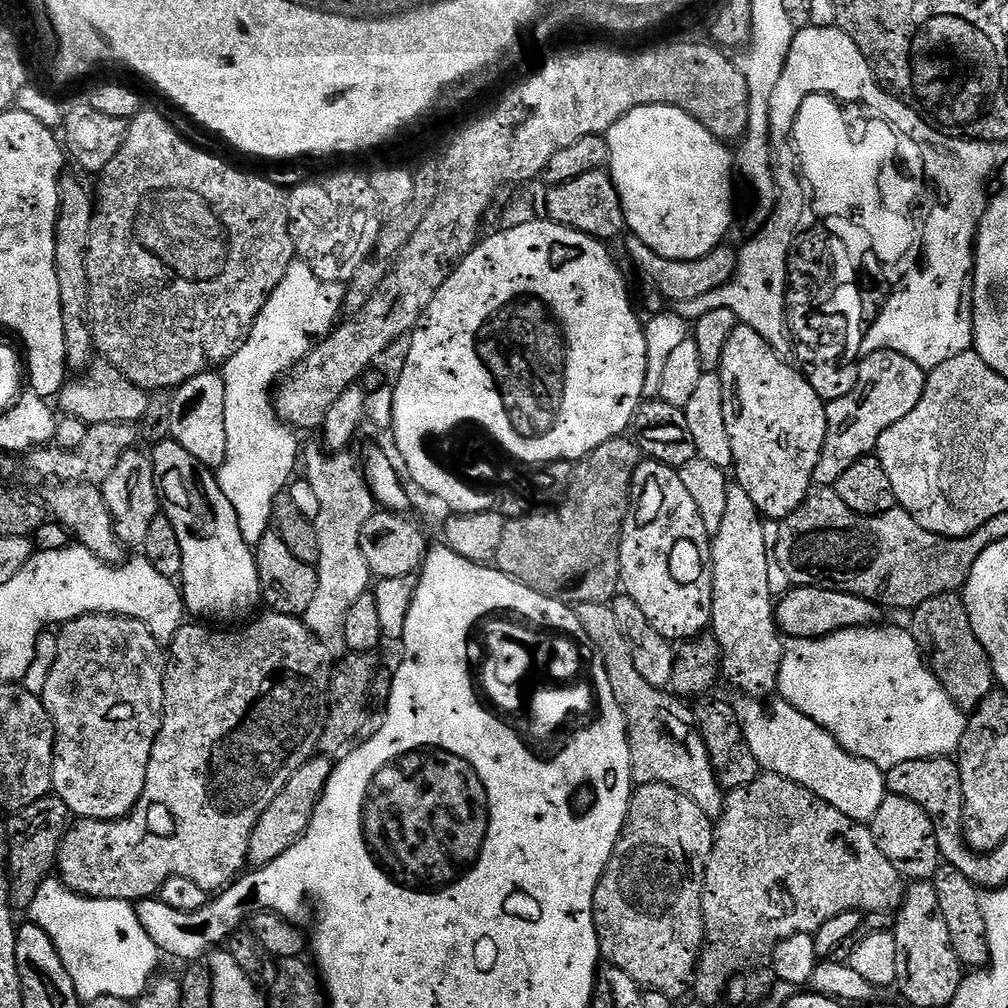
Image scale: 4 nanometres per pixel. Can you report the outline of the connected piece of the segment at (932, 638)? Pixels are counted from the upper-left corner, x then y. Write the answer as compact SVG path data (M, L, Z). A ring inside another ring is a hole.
M955 592L938 594L922 602L911 616L910 631L920 647L924 663L936 675L938 682L942 682L946 694L950 694L950 698L965 714L975 712L980 703L993 692L994 677L986 650L970 626L963 595Z

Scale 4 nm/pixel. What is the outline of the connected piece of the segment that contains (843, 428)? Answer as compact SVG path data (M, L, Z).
M875 352L865 360L859 361L858 382L849 396L827 401L826 438L818 466L812 475L813 481L820 486L834 486L854 462L864 456L873 455L876 444L894 422L902 422L924 393L925 369L910 362L897 352Z

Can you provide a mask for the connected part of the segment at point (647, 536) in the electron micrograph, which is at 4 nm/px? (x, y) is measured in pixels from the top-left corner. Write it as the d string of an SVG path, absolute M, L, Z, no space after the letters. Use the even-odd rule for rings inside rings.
M645 459L632 479L632 498L620 539L620 583L623 595L638 602L650 626L673 642L697 639L712 623L712 542L694 498L686 490L679 471L657 460Z

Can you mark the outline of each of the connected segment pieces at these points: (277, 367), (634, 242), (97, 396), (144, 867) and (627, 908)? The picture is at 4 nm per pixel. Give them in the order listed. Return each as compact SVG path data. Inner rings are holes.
M293 260L286 278L278 282L262 306L244 345L222 366L226 386L226 462L218 469L218 479L222 494L230 498L234 514L238 514L242 538L250 545L255 546L264 537L274 502L289 487L292 471L297 471L302 456L297 433L276 414L274 389L281 377L337 327L344 293L341 285L314 282L308 261Z
M629 235L623 241L628 256L648 275L648 280L670 302L689 302L690 299L699 298L709 294L712 290L718 290L723 284L730 283L736 273L737 249L729 246L716 248L710 254L706 254L697 260L671 260L646 246L634 235Z
M96 358L79 375L65 383L60 389L58 403L64 416L73 416L88 425L102 422L136 424L143 421L147 413L148 398L149 393L134 386L134 382L130 382L122 370L118 370L106 359Z
M271 610L265 613L265 616L257 615L247 626L237 627L240 628L237 632L215 632L212 629L215 627L205 626L200 622L181 624L178 634L172 639L170 645L170 659L167 661L164 673L164 721L154 742L154 750L150 754L150 766L146 770L146 786L142 790L142 798L123 820L77 819L69 827L63 842L60 843L58 876L71 892L88 896L92 900L139 902L155 897L167 880L177 876L190 878L190 882L198 882L202 890L216 894L227 888L245 871L250 850L250 834L254 834L254 826L258 826L258 818L262 818L266 806L270 806L270 802L278 798L282 786L290 782L290 774L294 774L298 766L302 766L317 755L322 730L325 722L328 721L328 691L334 667L333 657L328 657L329 645L323 644L305 626L301 617L278 614Z
M642 784L633 791L632 801L628 807L628 817L624 823L624 833L620 841L614 846L610 854L610 862L594 890L594 926L600 943L600 955L611 967L621 968L630 978L634 978L637 984L645 989L660 991L671 998L678 998L684 991L689 991L693 983L696 966L700 963L700 953L706 948L706 933L704 931L704 911L702 910L702 898L704 897L704 871L708 865L708 859L712 853L712 841L714 839L714 824L703 810L686 794L682 794L677 788L671 788L665 784Z

